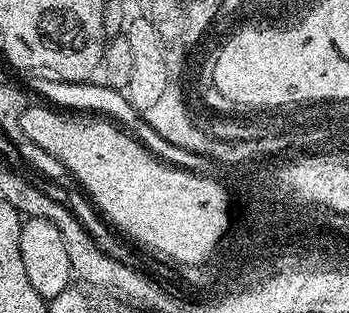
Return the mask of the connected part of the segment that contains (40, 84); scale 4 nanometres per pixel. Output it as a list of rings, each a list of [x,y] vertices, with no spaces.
[[[33,75],[27,87],[30,92],[35,91],[41,95],[42,100],[53,104],[61,109],[84,111],[87,113],[96,113],[99,115],[107,116],[115,120],[120,126],[127,129],[132,129],[134,136],[140,141],[140,144],[151,150],[154,155],[159,157],[160,160],[175,166],[176,168],[186,169],[196,176],[207,176],[215,174],[219,171],[218,164],[215,160],[210,159],[204,155],[197,154],[192,148],[185,149],[181,147],[182,144],[176,143],[174,140],[166,139],[159,134],[159,132],[152,129],[150,124],[139,117],[136,109],[129,103],[126,94],[111,89],[108,84],[95,85],[96,82],[73,82],[73,81],[60,81],[58,78],[52,78],[45,75]]]

